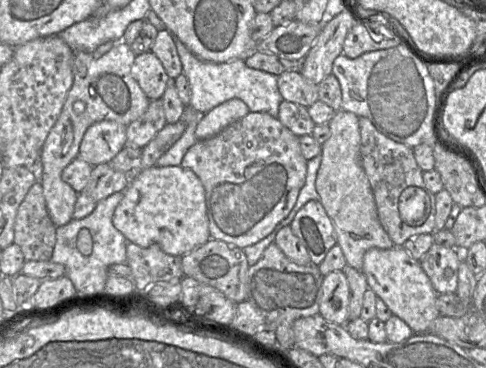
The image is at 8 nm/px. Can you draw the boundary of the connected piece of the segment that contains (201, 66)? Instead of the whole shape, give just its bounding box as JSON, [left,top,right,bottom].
[173,35,284,118]

